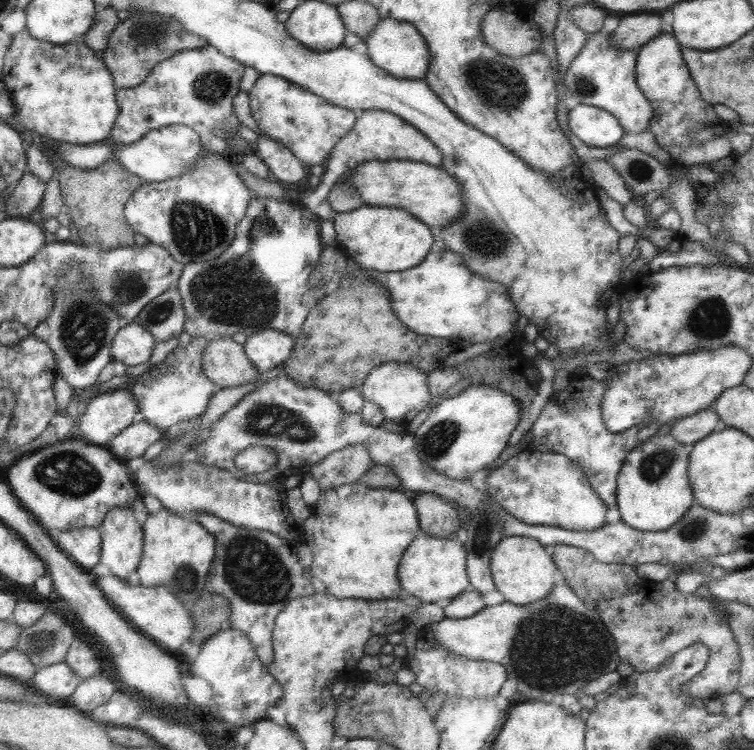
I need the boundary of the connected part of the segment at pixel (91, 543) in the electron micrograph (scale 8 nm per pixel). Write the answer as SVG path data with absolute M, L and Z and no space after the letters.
M96 526L60 530L53 534L56 544L70 560L82 568L92 569L101 555L101 534Z

